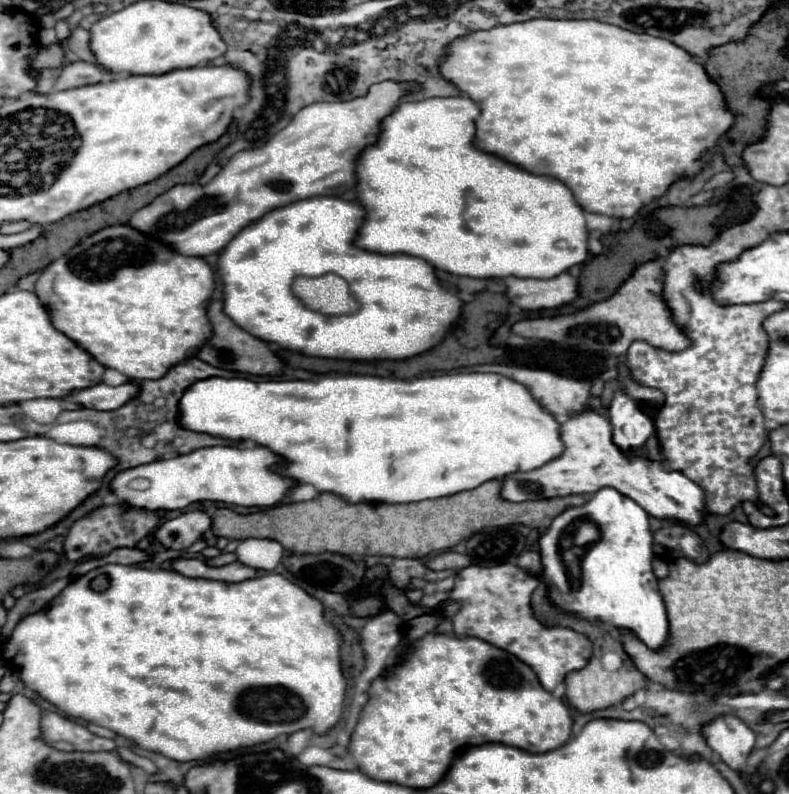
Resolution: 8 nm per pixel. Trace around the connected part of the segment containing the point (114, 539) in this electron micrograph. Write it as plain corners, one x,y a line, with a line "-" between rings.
103,506
89,516
77,520
71,530
69,538
65,538
65,554
73,558
73,562
83,560
85,556
103,558
115,548
135,548
141,538
151,534
159,526
157,512
143,510
143,508
129,508
129,506

